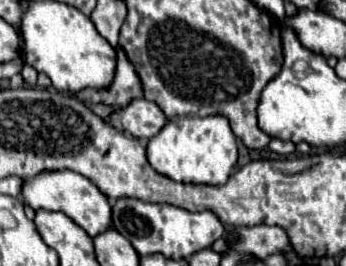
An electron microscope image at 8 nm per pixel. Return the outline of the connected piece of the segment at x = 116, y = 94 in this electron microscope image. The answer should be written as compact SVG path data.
M118 48L118 68L116 68L116 76L110 88L106 90L94 90L94 88L86 88L76 92L76 98L82 102L90 102L90 104L106 104L106 106L126 106L136 98L142 98L142 84L140 84L140 76L136 74L132 62L126 58L124 50Z

